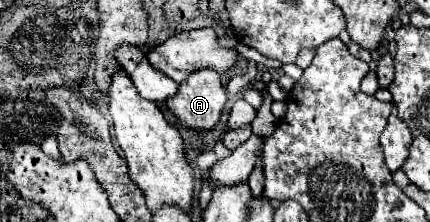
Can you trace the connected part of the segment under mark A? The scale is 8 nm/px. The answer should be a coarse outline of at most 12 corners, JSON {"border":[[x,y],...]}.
{"border":[[190,73],[166,105],[180,123],[212,129],[226,105],[220,73]]}

